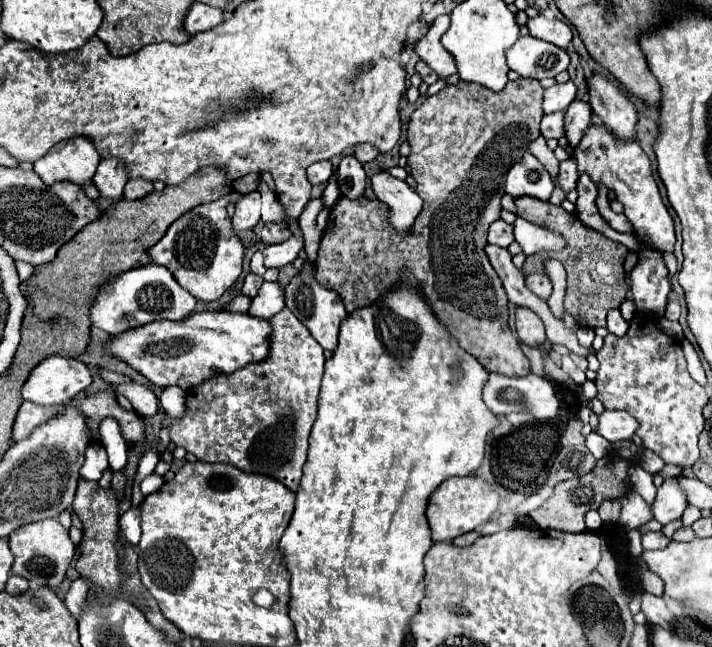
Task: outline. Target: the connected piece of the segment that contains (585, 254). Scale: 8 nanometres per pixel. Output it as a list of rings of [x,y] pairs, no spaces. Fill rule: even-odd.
[[[521,196],[515,200],[517,216],[553,230],[565,238],[565,248],[561,252],[541,252],[535,256],[551,256],[563,262],[567,270],[567,294],[565,294],[565,312],[569,312],[579,326],[597,328],[605,326],[605,316],[611,308],[619,308],[627,296],[629,284],[625,280],[623,262],[627,256],[627,248],[619,242],[605,238],[603,234],[585,228],[575,214],[567,214],[561,206],[553,206],[551,202],[543,202],[531,196]]]

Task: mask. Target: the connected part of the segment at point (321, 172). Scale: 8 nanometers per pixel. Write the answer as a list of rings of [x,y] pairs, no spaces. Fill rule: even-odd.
[[[323,160],[323,162],[315,162],[307,168],[307,178],[311,184],[321,184],[321,182],[327,182],[333,174],[333,164],[329,160]]]

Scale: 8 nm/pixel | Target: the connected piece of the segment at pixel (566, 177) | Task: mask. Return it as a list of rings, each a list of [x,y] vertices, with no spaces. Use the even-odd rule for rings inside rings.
[[[571,158],[559,164],[557,186],[559,186],[563,192],[571,192],[571,190],[575,190],[577,178],[579,178],[579,174],[577,174],[577,166],[575,166],[575,162],[573,162]]]

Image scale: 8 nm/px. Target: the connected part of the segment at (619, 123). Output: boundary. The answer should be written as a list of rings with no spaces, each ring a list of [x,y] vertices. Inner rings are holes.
[[[593,74],[587,80],[587,88],[591,96],[589,104],[593,112],[603,120],[603,124],[619,140],[633,140],[637,124],[637,110],[633,102],[601,74]]]

